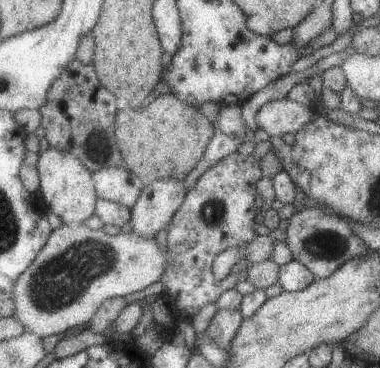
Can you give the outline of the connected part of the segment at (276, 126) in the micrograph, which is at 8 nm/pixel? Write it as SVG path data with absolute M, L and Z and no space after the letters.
M284 97L262 105L255 113L254 122L269 137L281 137L286 133L295 135L311 118L309 108Z

